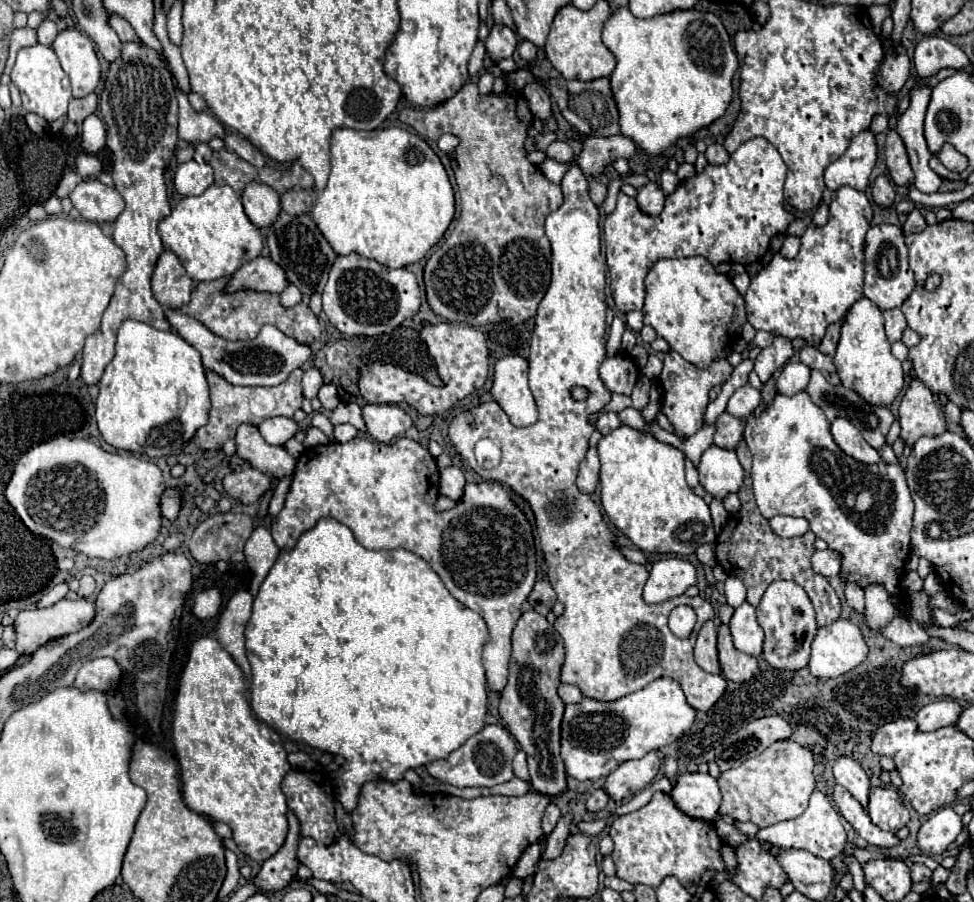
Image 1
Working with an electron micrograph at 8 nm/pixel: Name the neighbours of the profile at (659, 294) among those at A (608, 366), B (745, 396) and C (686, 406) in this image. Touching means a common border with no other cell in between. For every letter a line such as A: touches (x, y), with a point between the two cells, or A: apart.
A: apart
B: apart
C: touches (693, 362)

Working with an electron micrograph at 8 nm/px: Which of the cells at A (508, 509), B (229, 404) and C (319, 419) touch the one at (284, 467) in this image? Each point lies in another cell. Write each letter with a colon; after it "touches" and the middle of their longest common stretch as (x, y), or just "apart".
A: touches (295, 466)
B: touches (241, 424)
C: apart

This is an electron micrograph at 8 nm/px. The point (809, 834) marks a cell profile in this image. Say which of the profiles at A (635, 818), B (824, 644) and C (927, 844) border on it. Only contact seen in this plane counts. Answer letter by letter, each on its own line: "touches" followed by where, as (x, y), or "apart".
A: touches (716, 832)
B: apart
C: apart

